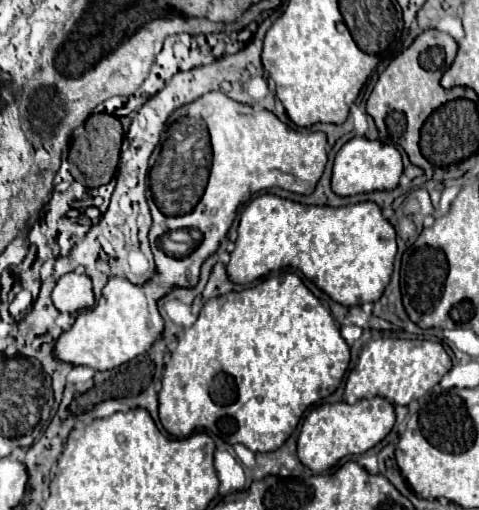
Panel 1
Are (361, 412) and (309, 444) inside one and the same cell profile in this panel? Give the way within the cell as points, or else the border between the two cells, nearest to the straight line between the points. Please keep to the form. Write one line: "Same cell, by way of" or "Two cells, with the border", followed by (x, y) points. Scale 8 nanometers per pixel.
Same cell, by way of (329, 431), (320, 441)

